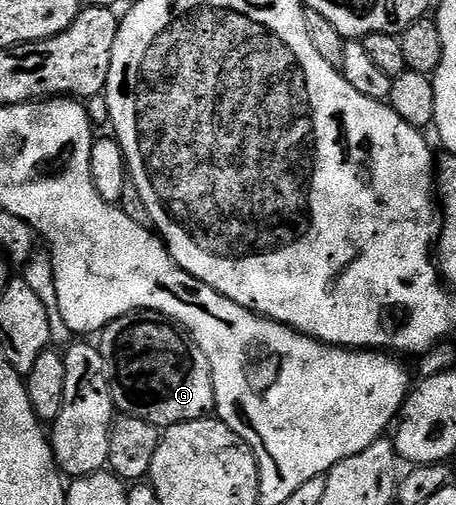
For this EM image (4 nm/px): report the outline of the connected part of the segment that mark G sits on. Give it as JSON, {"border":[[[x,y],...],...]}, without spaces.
{"border":[[[140,311],[109,323],[98,338],[97,348],[109,363],[111,394],[120,414],[166,427],[196,421],[214,410],[215,388],[209,359],[182,325],[160,313]]]}

